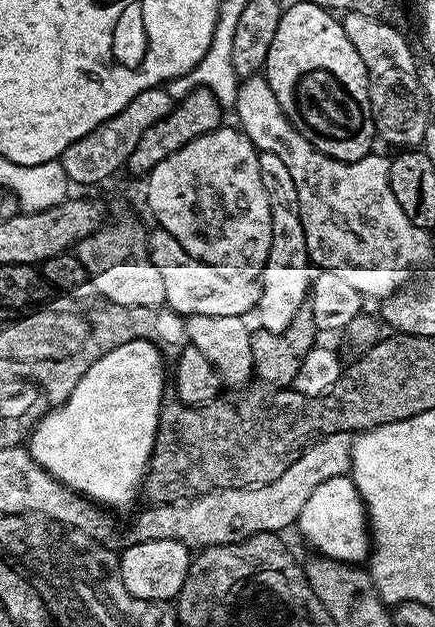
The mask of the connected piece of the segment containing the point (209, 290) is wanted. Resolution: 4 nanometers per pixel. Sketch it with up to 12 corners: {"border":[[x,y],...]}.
{"border":[[148,233],[165,304],[178,315],[248,317],[261,286]]}

